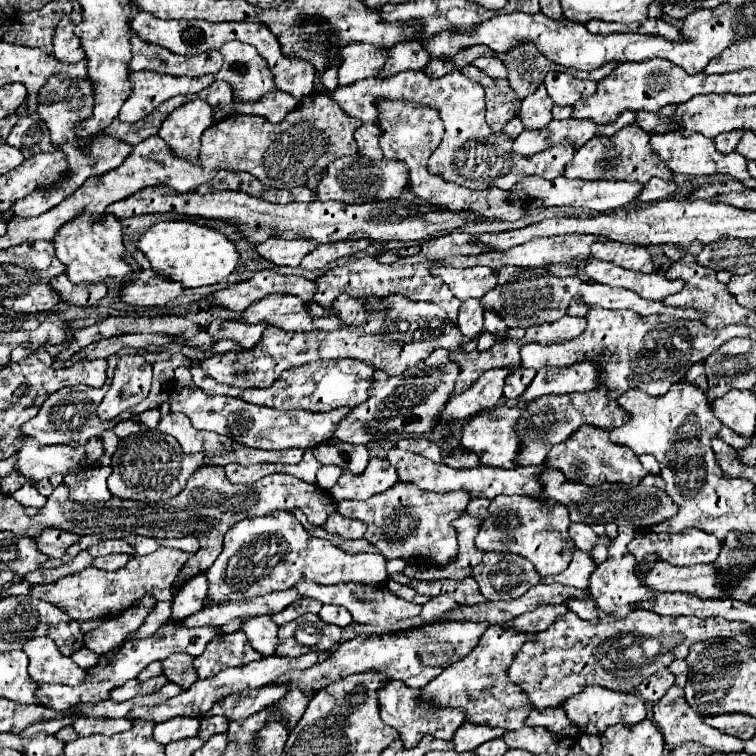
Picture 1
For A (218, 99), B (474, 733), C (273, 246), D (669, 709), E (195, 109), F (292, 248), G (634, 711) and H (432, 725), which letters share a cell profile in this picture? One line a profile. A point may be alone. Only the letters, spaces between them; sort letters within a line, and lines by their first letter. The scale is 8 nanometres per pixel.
A
B
C F
D
E
G
H

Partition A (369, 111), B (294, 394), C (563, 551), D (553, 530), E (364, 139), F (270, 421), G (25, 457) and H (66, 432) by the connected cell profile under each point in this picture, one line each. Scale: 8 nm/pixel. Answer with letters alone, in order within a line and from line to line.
A
B
C D
E
F
G
H

